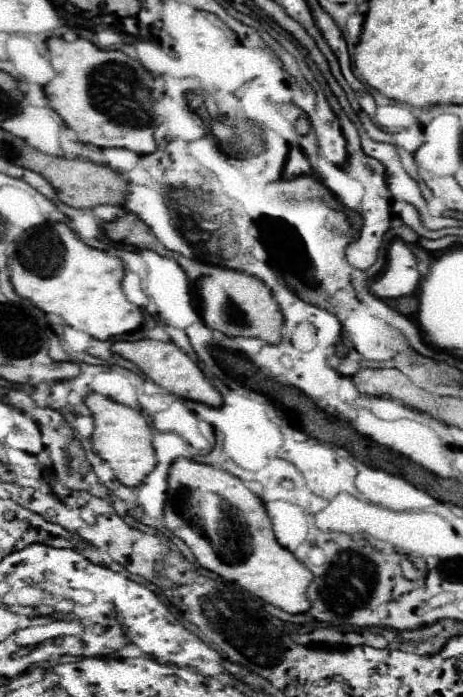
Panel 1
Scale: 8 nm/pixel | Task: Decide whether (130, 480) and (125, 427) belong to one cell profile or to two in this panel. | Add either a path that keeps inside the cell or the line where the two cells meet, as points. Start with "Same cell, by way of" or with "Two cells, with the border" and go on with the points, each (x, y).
Same cell, by way of (128, 470)

